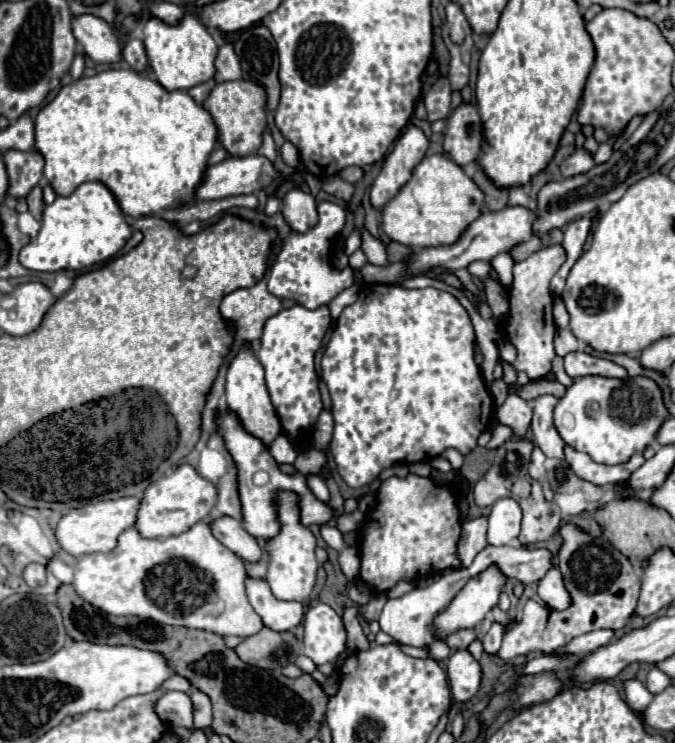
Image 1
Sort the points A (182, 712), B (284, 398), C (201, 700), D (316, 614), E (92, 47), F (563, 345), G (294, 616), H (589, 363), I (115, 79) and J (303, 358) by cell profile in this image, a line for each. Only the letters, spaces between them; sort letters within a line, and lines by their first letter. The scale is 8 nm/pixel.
A
B J
C
D
E
F
G
H
I

